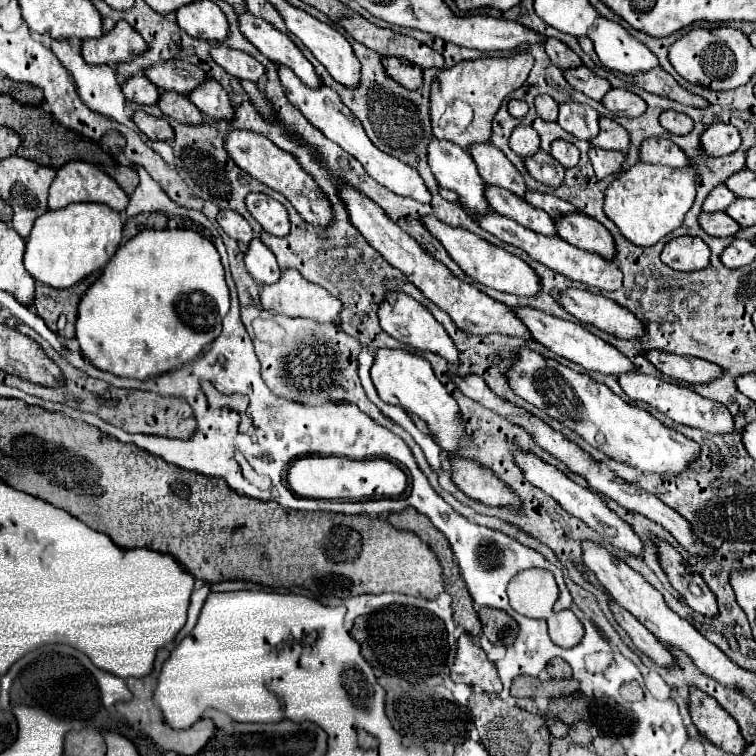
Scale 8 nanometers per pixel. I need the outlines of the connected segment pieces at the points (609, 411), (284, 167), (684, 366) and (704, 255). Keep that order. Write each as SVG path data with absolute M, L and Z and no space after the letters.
M520 351L518 361L508 371L508 381L516 395L538 407L542 413L564 423L586 443L606 453L614 461L630 465L642 473L652 471L662 477L682 475L698 459L700 445L696 441L664 427L648 411L622 401L604 383L576 373L554 359L546 359L536 351Z
M230 131L226 137L226 151L234 159L238 167L242 167L246 173L250 173L254 179L262 181L270 189L282 193L292 207L302 215L302 219L314 227L330 227L334 223L334 211L330 209L328 197L322 193L320 185L314 181L312 175L308 175L294 155L278 149L270 139L264 135L252 133L252 131Z
M650 351L646 355L658 371L668 375L670 379L686 381L690 385L706 385L708 381L714 381L722 377L722 369L710 361L702 361L698 357L686 357L686 355L674 355L674 353L662 353L662 351Z
M674 237L664 245L662 263L674 271L700 271L710 265L710 247L698 237Z

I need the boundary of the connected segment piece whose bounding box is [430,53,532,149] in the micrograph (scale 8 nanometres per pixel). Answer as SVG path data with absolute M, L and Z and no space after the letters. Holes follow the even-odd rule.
M516 53L512 57L506 59L474 59L474 61L462 61L450 69L442 69L434 83L432 83L432 91L430 91L430 99L432 99L432 131L434 137L438 139L446 139L456 143L462 149L470 149L470 145L474 143L486 143L492 137L492 119L500 109L500 103L504 101L506 95L510 95L512 91L516 91L528 77L532 69L532 57L528 53ZM456 99L466 101L472 111L474 111L474 119L470 121L468 127L458 129L456 123L452 119L446 119L444 113L452 107L452 103Z

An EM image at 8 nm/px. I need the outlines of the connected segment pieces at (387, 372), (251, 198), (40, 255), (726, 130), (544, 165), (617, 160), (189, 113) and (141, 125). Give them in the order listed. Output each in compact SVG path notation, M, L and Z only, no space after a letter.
M378 349L370 373L372 373L372 381L376 385L376 391L384 403L402 407L408 413L418 415L428 425L436 443L444 451L456 453L460 449L462 441L468 437L464 419L460 415L460 407L448 395L444 385L436 379L430 363L424 357L412 355L412 353L406 353L400 349Z
M250 193L246 197L246 207L262 225L262 229L268 231L270 235L284 237L286 233L290 233L288 213L280 201L262 193Z
M74 203L68 205L66 209L48 211L34 221L30 237L26 239L24 267L36 281L42 281L56 289L66 289L72 287L82 277L86 277L88 273L102 269L118 249L120 239L122 239L122 219L118 213L114 213L114 209L98 203Z
M714 123L702 133L702 147L712 157L734 153L742 145L742 137L736 127L726 123Z
M538 151L530 157L524 159L528 173L538 181L544 183L548 187L560 187L564 183L564 167L550 155L544 151Z
M590 147L590 161L592 161L596 177L604 179L604 177L614 175L622 169L624 155L618 151L606 151L600 147Z
M162 91L158 107L162 109L162 113L166 117L172 117L180 123L188 123L188 125L200 125L202 123L202 113L196 109L196 105L192 105L188 101L188 97L182 97L178 93L164 93Z
M134 113L132 119L134 119L136 127L150 141L172 141L174 139L174 129L168 125L166 119L158 119L152 115L138 115L138 113Z

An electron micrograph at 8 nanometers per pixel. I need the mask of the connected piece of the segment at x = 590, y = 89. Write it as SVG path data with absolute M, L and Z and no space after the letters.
M584 65L578 69L566 69L564 77L576 91L588 95L594 101L602 101L602 97L612 89L612 85L604 77L598 77Z

